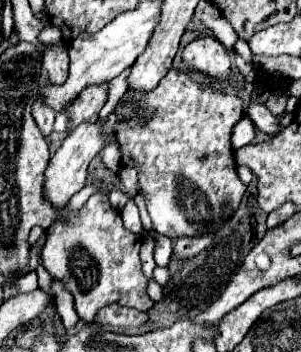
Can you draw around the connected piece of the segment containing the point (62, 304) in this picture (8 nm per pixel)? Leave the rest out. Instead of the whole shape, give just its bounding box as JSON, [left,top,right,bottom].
[52,280,79,330]

